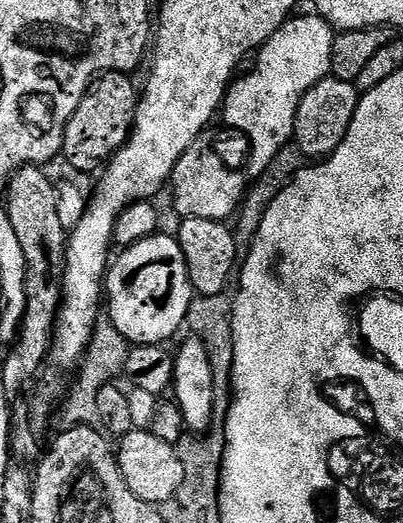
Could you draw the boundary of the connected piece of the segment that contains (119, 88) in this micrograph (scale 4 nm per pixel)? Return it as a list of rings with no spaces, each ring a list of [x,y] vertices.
[[[108,70],[93,78],[86,96],[82,96],[82,104],[78,104],[74,116],[66,124],[62,157],[70,160],[74,168],[82,168],[82,172],[95,175],[132,135],[139,103],[140,94],[134,90],[129,75],[120,70]]]

